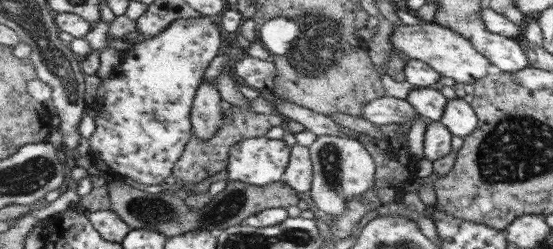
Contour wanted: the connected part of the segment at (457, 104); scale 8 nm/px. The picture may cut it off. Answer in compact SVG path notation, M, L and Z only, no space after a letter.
M455 98L447 101L439 123L448 129L451 136L463 139L476 130L477 118L470 104L463 99Z

